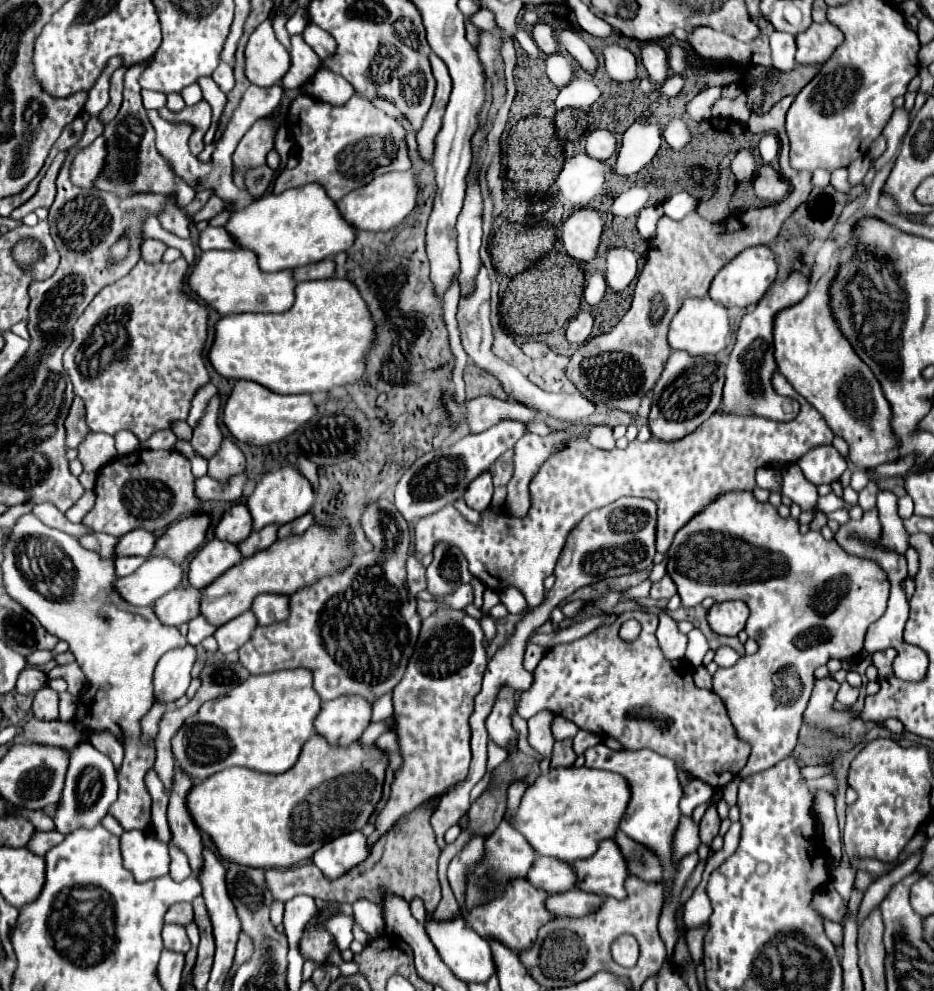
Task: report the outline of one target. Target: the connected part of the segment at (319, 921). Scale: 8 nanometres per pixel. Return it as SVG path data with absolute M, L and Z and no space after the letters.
M332 904L328 908L318 908L316 916L308 920L308 924L302 930L302 936L298 940L298 950L304 960L312 960L314 964L324 964L330 952L336 948L336 942L332 934L324 928L324 924L338 916L340 910L334 908Z

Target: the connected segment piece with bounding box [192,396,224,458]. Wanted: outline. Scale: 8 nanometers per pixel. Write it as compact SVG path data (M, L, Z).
M212 398L206 410L206 416L202 418L202 422L194 428L194 436L192 436L192 446L196 448L196 452L200 452L204 458L212 458L218 450L220 444L224 440L216 416L218 416L218 408L220 408L220 398Z

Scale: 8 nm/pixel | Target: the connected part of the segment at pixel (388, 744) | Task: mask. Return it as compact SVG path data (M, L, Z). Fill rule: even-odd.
M390 730L377 738L374 742L374 746L380 748L382 752L387 754L389 763L385 774L382 799L376 806L373 814L370 816L368 823L373 823L375 821L378 811L382 810L388 801L390 795L390 784L392 784L394 780L394 772L398 770L398 766L400 766L400 762L402 762L402 757L400 756L398 748L398 736L394 730Z

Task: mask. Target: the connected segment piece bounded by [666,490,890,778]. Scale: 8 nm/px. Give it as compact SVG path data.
M730 490L730 492L724 492L724 494L718 494L686 526L682 526L676 532L672 546L668 548L666 572L672 578L672 582L676 584L676 588L678 588L678 596L680 596L684 608L692 608L692 606L700 604L706 596L712 596L716 602L718 600L742 600L750 608L750 618L748 618L748 624L746 624L746 634L756 640L758 652L754 656L742 656L740 662L736 666L732 666L732 668L720 668L718 674L714 674L714 678L712 678L712 690L722 698L722 702L724 702L724 706L728 710L728 718L730 718L730 722L734 726L736 738L740 738L742 742L750 744L750 756L748 756L746 766L740 770L740 778L748 778L750 774L762 772L762 770L774 766L776 762L780 762L780 760L784 760L784 758L788 758L792 754L792 750L796 748L796 742L798 742L798 732L800 732L800 726L802 726L802 714L804 714L804 710L808 706L808 698L810 698L810 692L812 692L812 680L814 680L812 674L814 674L814 670L818 666L826 664L830 658L844 660L844 658L858 656L862 652L862 644L864 644L864 636L866 636L868 626L872 622L876 622L884 614L886 602L888 602L888 594L890 594L890 582L886 578L886 572L882 572L882 568L876 562L862 560L858 556L846 554L836 544L836 540L826 542L820 532L812 532L810 530L808 534L800 534L794 518L790 518L790 516L782 518L778 514L778 510L770 502L764 502L764 504L758 502L752 496L752 492L748 492L748 490Z

